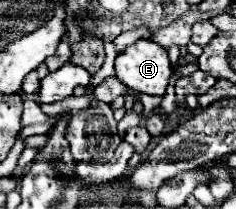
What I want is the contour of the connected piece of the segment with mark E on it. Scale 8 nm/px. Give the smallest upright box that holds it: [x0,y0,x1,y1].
[115,39,173,95]

